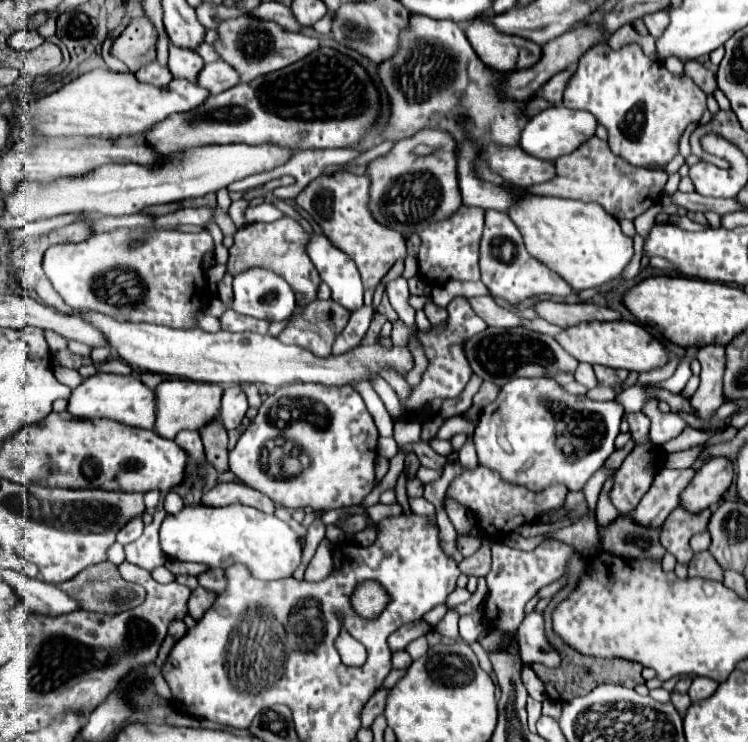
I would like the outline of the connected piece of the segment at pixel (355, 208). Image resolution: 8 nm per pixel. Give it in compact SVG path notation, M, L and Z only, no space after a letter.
M336 172L332 176L318 176L296 196L296 204L304 208L320 224L320 228L332 240L332 244L356 262L362 276L362 284L366 288L376 286L394 266L396 260L406 258L406 238L400 232L378 224L370 216L368 188L368 176Z

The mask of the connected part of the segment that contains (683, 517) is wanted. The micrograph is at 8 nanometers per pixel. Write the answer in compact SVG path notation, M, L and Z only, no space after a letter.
M678 506L674 512L670 512L670 516L662 526L662 546L668 552L672 552L678 562L688 564L690 558L694 556L688 542L694 534L700 534L706 530L710 514L712 514L710 508L692 514L686 508Z

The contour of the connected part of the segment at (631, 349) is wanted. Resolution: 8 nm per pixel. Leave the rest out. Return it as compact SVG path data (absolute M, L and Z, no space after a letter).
M618 320L618 322L586 322L574 328L564 328L556 336L566 352L570 352L578 362L602 364L610 368L626 368L630 372L648 372L660 368L668 360L668 350L640 324Z

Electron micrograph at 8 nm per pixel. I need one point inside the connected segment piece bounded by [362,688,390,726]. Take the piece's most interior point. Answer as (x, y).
(374, 707)

